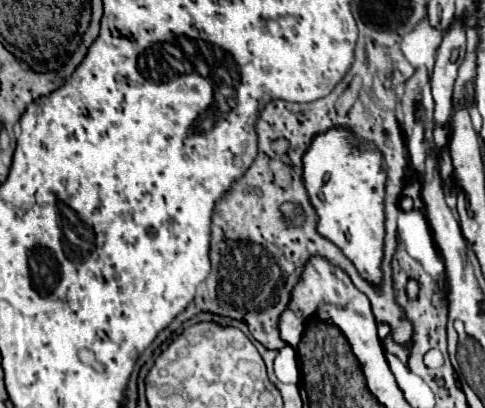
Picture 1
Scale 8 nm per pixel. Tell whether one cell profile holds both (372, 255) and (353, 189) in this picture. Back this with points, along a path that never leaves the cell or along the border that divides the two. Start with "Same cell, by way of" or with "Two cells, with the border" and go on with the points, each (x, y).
Same cell, by way of (358, 222)

